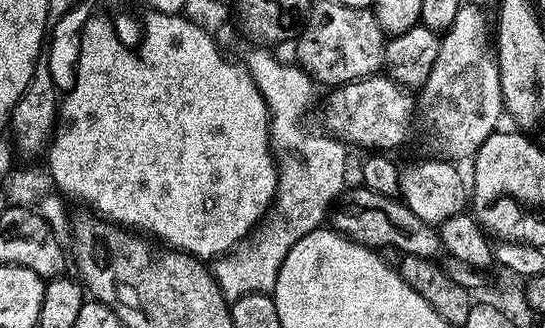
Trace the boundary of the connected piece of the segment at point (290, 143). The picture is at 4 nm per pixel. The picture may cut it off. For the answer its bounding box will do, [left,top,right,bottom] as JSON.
[220,44,347,300]

